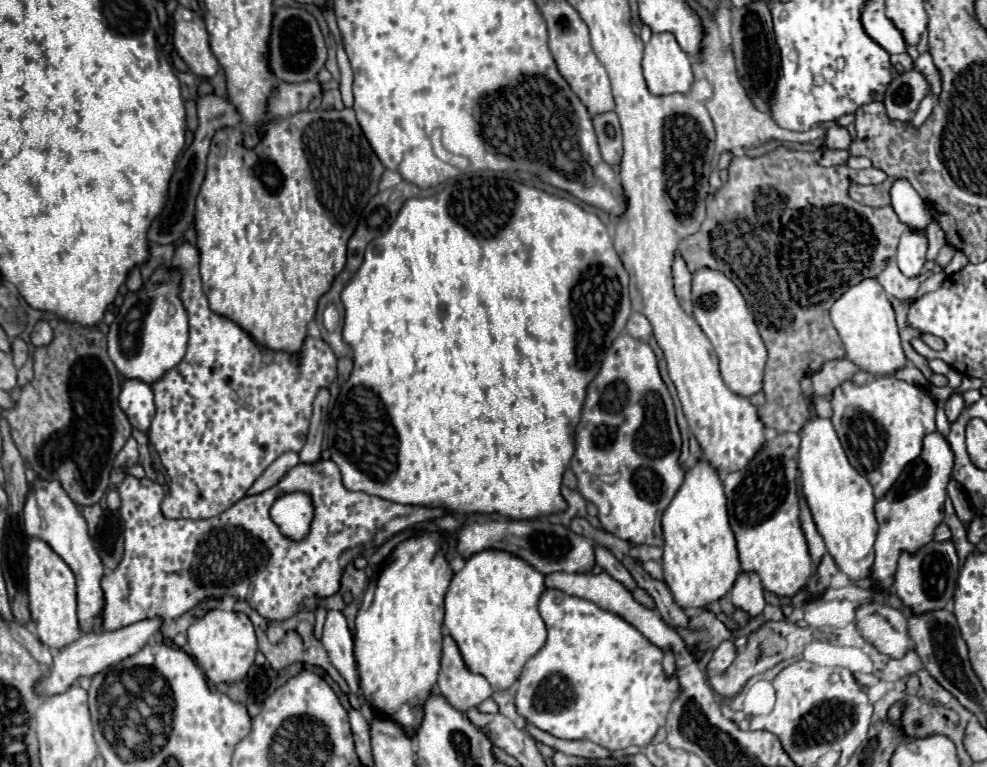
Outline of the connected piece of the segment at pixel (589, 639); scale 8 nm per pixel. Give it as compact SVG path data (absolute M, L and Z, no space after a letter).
M546 590L542 600L540 600L540 616L542 620L546 622L546 628L548 628L548 640L546 644L538 650L538 654L534 654L522 668L522 674L518 678L518 688L516 688L516 710L520 716L524 716L530 724L534 724L536 728L556 736L556 738L562 738L562 740L592 740L608 750L622 750L622 748L628 748L628 746L646 746L652 742L654 734L658 732L660 726L664 726L666 722L666 716L668 716L668 710L672 706L672 702L678 698L680 694L680 682L676 676L666 676L664 674L664 668L662 668L663 651L654 646L652 642L648 642L632 624L628 624L624 618L620 618L618 614L614 612L608 612L608 610L602 610L600 606L596 606L594 602L590 600L584 600L584 598L574 598L574 596L564 596L560 590Z

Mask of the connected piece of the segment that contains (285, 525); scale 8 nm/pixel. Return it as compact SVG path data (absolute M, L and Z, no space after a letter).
M304 492L280 494L270 508L270 518L286 538L300 540L308 534L312 522L312 498Z

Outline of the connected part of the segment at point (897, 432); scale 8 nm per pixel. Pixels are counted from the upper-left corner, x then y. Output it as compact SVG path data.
M882 376L864 386L842 382L832 394L832 424L852 466L872 482L874 496L882 498L904 466L922 452L926 434L936 432L936 404L926 390L898 378Z

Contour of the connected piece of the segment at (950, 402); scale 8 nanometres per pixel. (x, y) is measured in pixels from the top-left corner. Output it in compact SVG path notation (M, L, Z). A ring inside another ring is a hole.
M954 392L954 394L944 402L944 412L946 412L946 416L948 416L950 422L954 422L954 420L958 418L958 414L962 412L962 408L964 408L964 398L962 398L960 392Z

